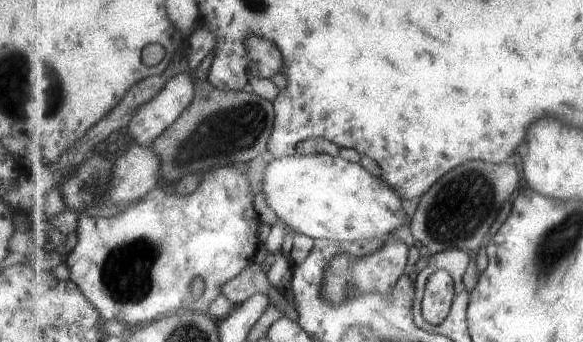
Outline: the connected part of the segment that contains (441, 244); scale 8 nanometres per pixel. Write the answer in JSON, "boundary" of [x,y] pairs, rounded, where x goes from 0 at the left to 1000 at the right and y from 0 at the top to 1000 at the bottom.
{"boundary":[[[798,477],[767,506],[729,576],[715,588],[703,655],[705,678],[739,746],[774,728],[794,728],[808,746],[822,740],[822,728],[835,705],[839,675],[856,640],[866,594],[887,564],[890,541],[894,500],[880,477]]]}

